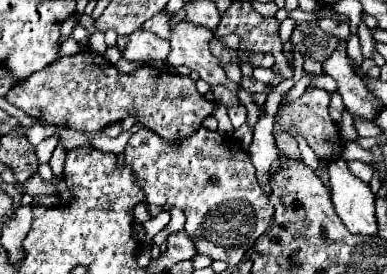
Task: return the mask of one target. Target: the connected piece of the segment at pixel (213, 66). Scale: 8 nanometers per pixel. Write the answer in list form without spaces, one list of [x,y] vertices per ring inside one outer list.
[[[182,20],[178,26],[172,28],[170,38],[170,64],[172,66],[188,66],[190,70],[198,72],[200,78],[210,86],[226,86],[230,92],[238,92],[238,84],[228,80],[226,72],[222,70],[222,64],[218,58],[214,58],[210,50],[214,34],[202,26],[194,26],[186,20]]]

